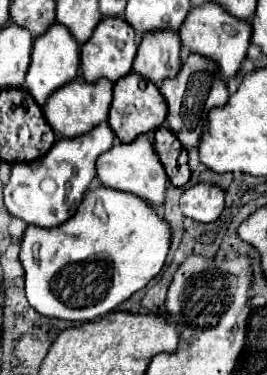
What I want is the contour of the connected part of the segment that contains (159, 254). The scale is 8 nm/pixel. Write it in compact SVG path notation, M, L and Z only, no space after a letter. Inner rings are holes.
M114 189L88 191L76 217L56 229L28 227L20 245L28 303L46 317L66 321L92 321L154 279L168 255L168 223L140 197ZM96 203L104 205L106 221L94 215ZM84 263L88 265L74 265Z

